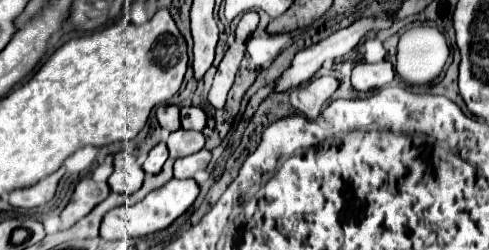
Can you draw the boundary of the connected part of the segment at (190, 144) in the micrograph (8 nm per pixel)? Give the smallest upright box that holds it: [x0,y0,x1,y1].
[168,129,204,159]

